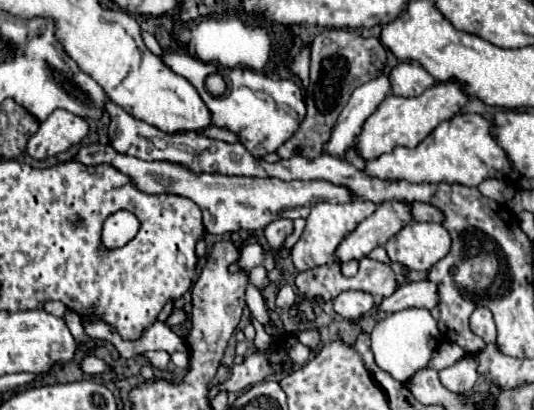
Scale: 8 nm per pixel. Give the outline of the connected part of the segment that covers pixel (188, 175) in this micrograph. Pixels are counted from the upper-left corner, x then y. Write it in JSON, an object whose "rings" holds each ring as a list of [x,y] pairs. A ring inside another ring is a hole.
{"rings":[[[87,144],[81,146],[75,154],[75,160],[85,166],[99,166],[109,164],[115,166],[119,172],[127,174],[131,182],[145,194],[179,194],[193,200],[203,212],[203,226],[209,234],[227,234],[237,230],[263,230],[269,222],[281,216],[281,210],[303,206],[303,204],[317,204],[317,202],[349,202],[353,200],[351,190],[347,186],[335,186],[331,182],[315,180],[279,180],[279,178],[245,178],[245,176],[223,176],[223,174],[195,174],[185,166],[175,162],[147,162],[141,158],[133,158],[127,154],[119,154],[109,144]]]}

